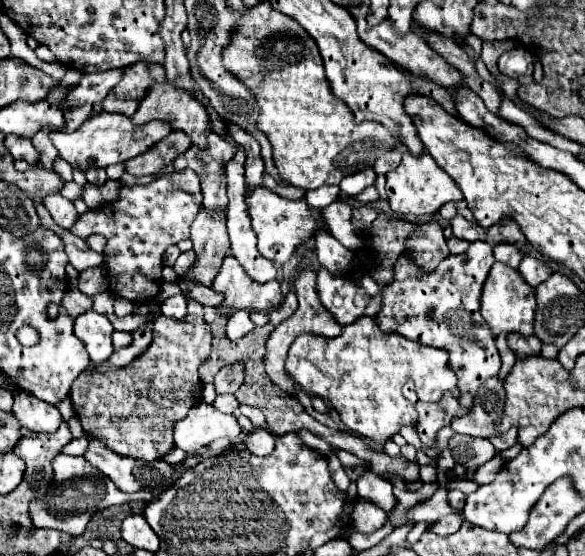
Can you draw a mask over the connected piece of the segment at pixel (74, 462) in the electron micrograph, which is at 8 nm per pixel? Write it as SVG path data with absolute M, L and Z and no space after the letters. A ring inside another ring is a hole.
M58 454L52 462L52 470L54 470L54 478L48 488L48 494L44 498L36 498L30 502L30 516L32 516L34 528L56 528L62 532L70 532L76 538L84 534L86 524L96 512L114 504L130 502L130 500L141 499L150 502L154 499L154 494L147 490L140 490L133 494L118 490L114 482L110 482L110 478L106 478L98 468L90 466L82 456Z

